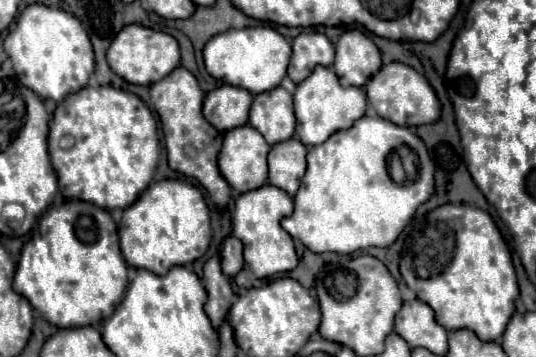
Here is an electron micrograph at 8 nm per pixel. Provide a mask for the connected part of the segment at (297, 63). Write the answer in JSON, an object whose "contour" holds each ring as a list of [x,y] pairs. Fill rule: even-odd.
{"contour":[[[319,32],[299,34],[293,40],[293,56],[289,62],[287,76],[295,84],[299,84],[315,70],[315,66],[331,66],[333,60],[335,60],[335,48],[325,34]]]}

